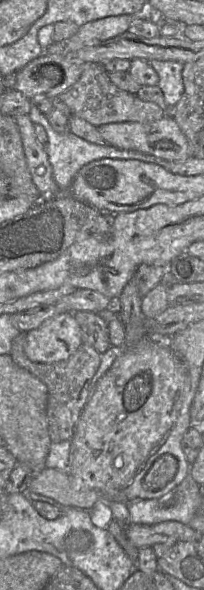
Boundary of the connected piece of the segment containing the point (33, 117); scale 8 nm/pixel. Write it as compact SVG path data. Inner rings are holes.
M33 103L31 105L31 110L28 115L33 124L41 125L46 131L48 141L47 144L45 145L45 150L47 152L49 162L53 169L54 180L58 185L58 190L60 193L68 193L71 184L75 176L77 175L77 173L80 171L80 169L83 166L85 166L86 164L92 161L100 160L103 158L136 159L136 160L155 164L159 159L153 155L142 153L135 150L122 150L110 145L94 144L78 137L77 135L71 132L67 132L67 133L56 132L52 128L47 117Z

